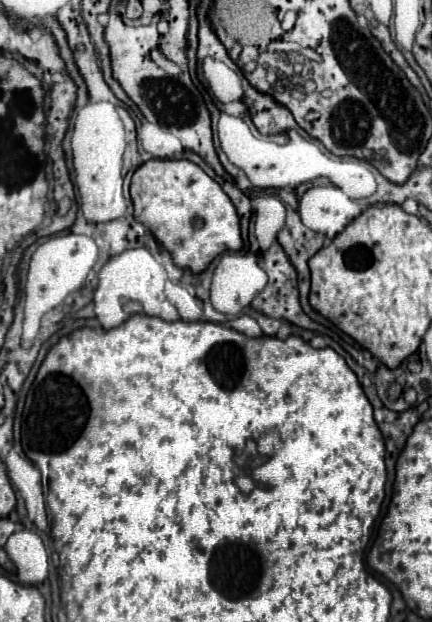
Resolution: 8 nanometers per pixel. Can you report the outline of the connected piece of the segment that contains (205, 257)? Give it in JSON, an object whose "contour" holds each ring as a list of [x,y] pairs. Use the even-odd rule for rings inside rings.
{"contour":[[[150,159],[142,163],[132,175],[130,193],[134,203],[134,219],[152,231],[152,235],[170,251],[176,267],[180,269],[202,273],[220,253],[240,251],[244,247],[240,235],[240,217],[234,203],[212,177],[208,177],[196,163],[188,159]]]}

